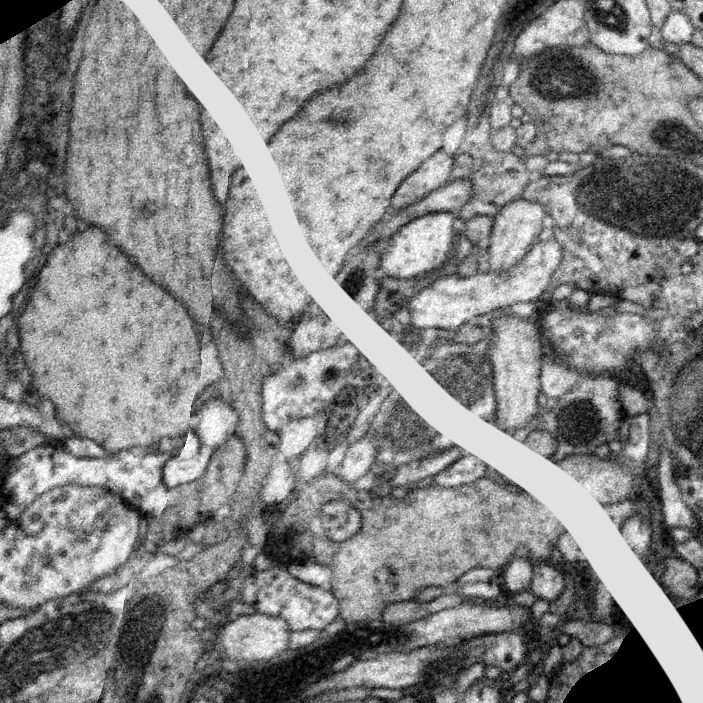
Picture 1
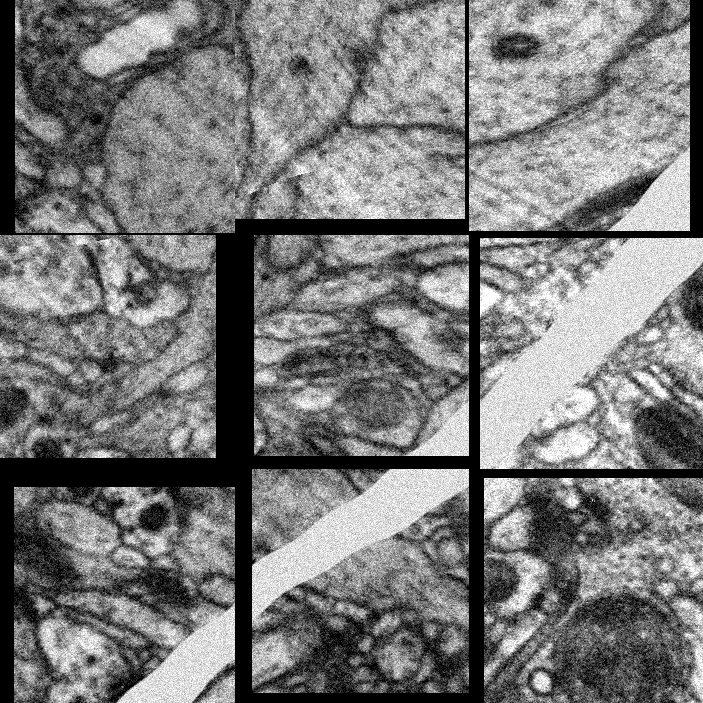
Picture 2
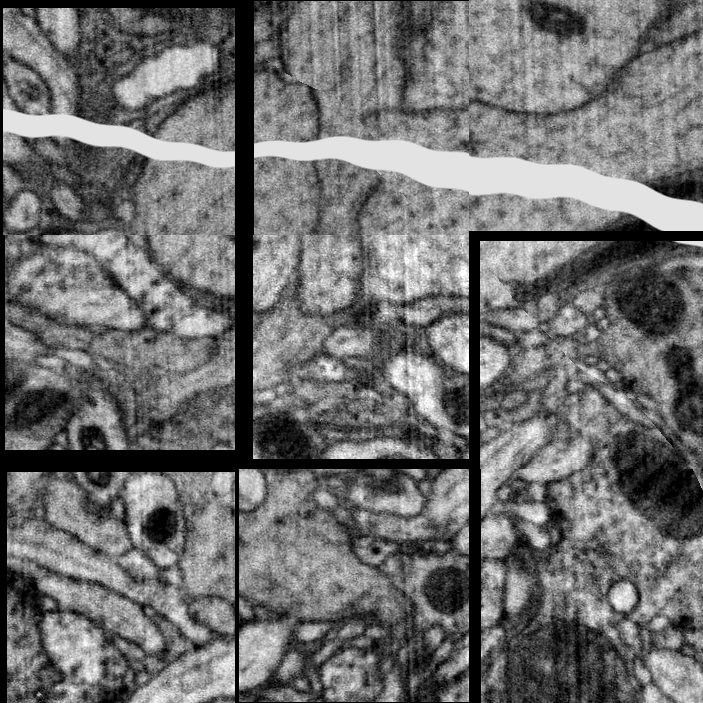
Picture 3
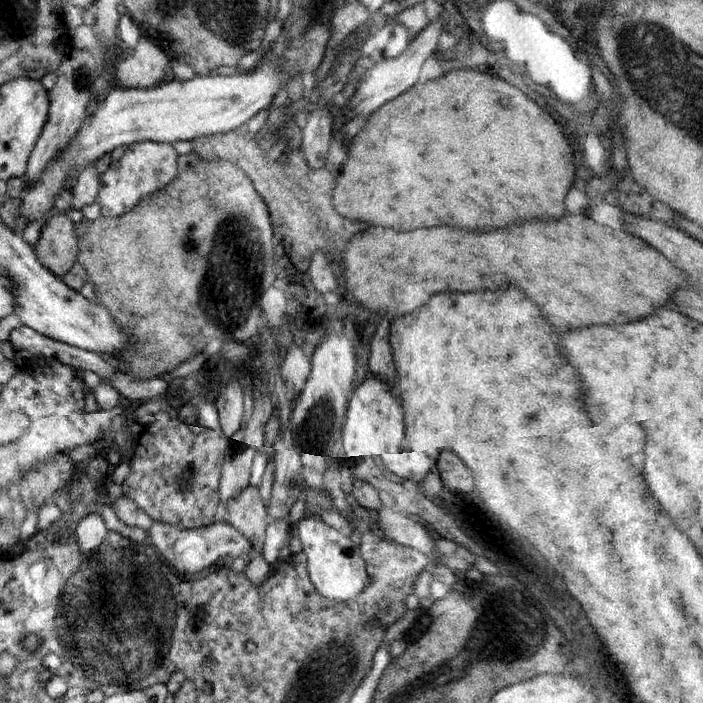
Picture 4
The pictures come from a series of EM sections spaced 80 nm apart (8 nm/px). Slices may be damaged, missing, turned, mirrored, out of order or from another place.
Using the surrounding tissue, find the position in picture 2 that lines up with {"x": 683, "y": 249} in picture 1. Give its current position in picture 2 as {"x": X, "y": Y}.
{"x": 688, "y": 523}

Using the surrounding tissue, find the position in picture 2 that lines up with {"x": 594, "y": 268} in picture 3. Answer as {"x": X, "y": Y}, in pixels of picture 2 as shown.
{"x": 588, "y": 214}

